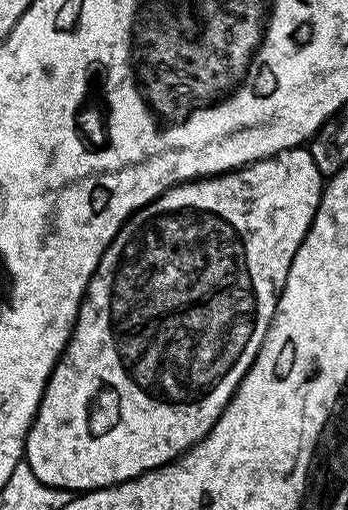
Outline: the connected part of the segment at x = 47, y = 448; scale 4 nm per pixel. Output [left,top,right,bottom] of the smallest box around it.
[24,146,324,493]

